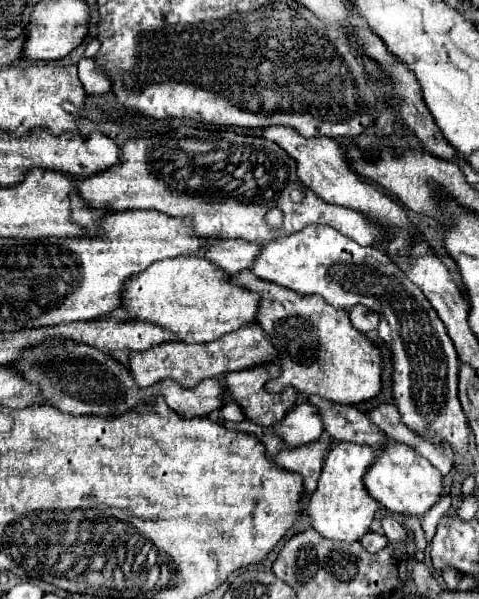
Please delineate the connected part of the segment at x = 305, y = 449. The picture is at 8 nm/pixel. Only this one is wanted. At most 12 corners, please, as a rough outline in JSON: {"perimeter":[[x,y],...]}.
{"perimeter":[[331,438],[285,448],[279,468],[301,474],[309,496],[317,488]]}

